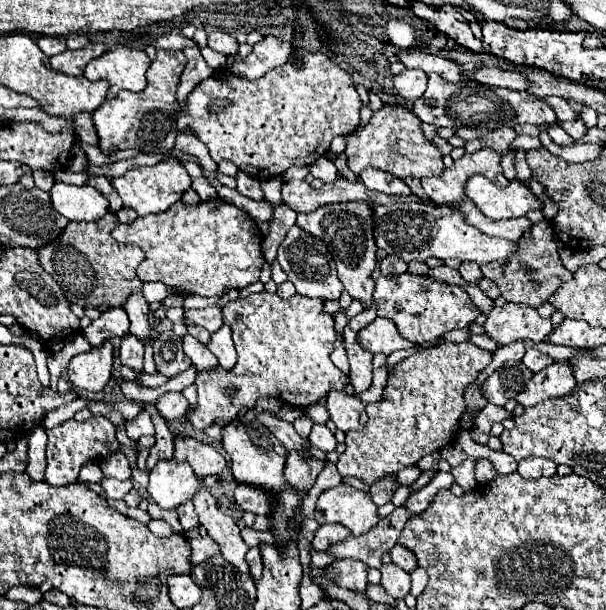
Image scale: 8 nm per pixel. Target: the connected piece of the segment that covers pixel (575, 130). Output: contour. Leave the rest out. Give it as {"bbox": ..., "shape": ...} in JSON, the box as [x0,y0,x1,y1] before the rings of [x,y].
{"bbox":[560,115,588,141],"shape":[[[576,115],[576,121],[560,123],[560,127],[564,127],[564,131],[566,131],[572,139],[576,139],[576,141],[580,141],[580,139],[588,133],[588,127],[584,125],[584,121],[582,121],[582,117],[580,117],[580,115]]]}

